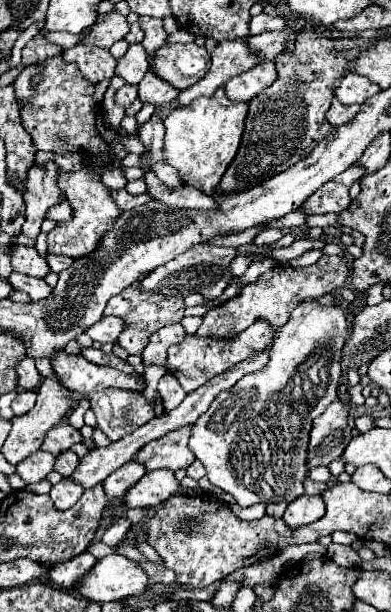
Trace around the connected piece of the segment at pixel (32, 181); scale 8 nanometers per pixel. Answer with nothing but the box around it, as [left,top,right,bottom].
[23,161,63,237]

